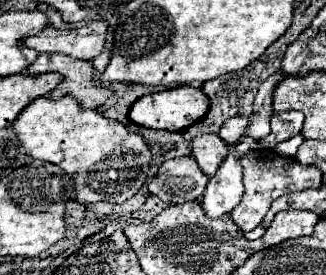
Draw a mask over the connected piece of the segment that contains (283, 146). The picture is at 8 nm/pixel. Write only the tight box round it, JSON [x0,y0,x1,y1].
[274,133,305,157]

